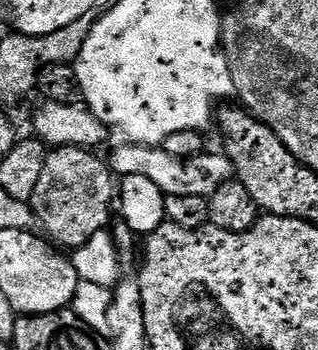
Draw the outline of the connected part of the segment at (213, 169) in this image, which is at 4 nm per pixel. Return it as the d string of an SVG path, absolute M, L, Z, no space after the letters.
M120 144L120 147L110 157L110 169L113 175L123 176L133 174L134 176L147 176L154 180L164 195L174 196L202 196L211 198L212 193L224 182L231 182L234 178L232 161L227 154L217 152L203 152L189 158L179 158L159 146L138 146L135 144Z

